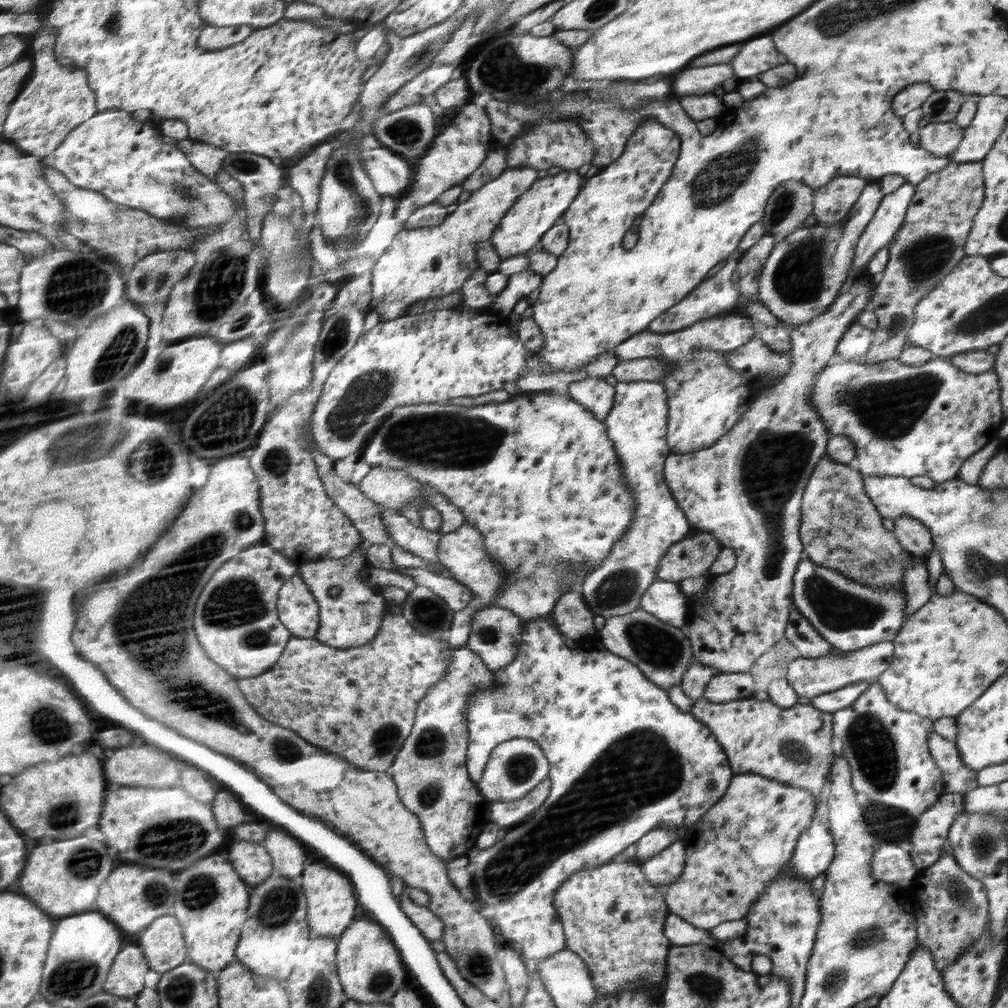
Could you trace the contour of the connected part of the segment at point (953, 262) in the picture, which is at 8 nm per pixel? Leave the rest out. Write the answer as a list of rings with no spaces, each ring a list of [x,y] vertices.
[[[951,163],[917,184],[920,194],[916,194],[916,202],[912,202],[912,210],[908,210],[908,222],[904,222],[900,234],[895,234],[896,242],[887,245],[890,261],[876,278],[869,307],[878,315],[879,325],[874,330],[871,348],[859,362],[874,366],[886,360],[897,360],[907,346],[916,305],[963,260],[964,245],[984,200],[982,163]]]

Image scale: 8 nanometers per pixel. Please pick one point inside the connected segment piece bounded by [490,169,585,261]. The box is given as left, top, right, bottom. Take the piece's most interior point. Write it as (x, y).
(543, 205)

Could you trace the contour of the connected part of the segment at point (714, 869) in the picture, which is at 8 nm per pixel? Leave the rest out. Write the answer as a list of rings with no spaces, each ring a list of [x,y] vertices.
[[[761,774],[733,775],[726,794],[696,822],[683,838],[687,864],[674,884],[666,888],[666,901],[671,914],[701,929],[711,929],[722,922],[738,920],[766,892],[766,886],[784,870],[794,857],[796,842],[808,830],[816,814],[814,795],[804,787],[788,785]]]

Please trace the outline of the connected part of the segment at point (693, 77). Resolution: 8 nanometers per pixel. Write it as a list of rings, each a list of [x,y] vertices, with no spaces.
[[[714,64],[702,68],[688,68],[676,76],[672,88],[677,96],[680,94],[708,94],[724,80],[732,76],[732,68],[728,64]]]

